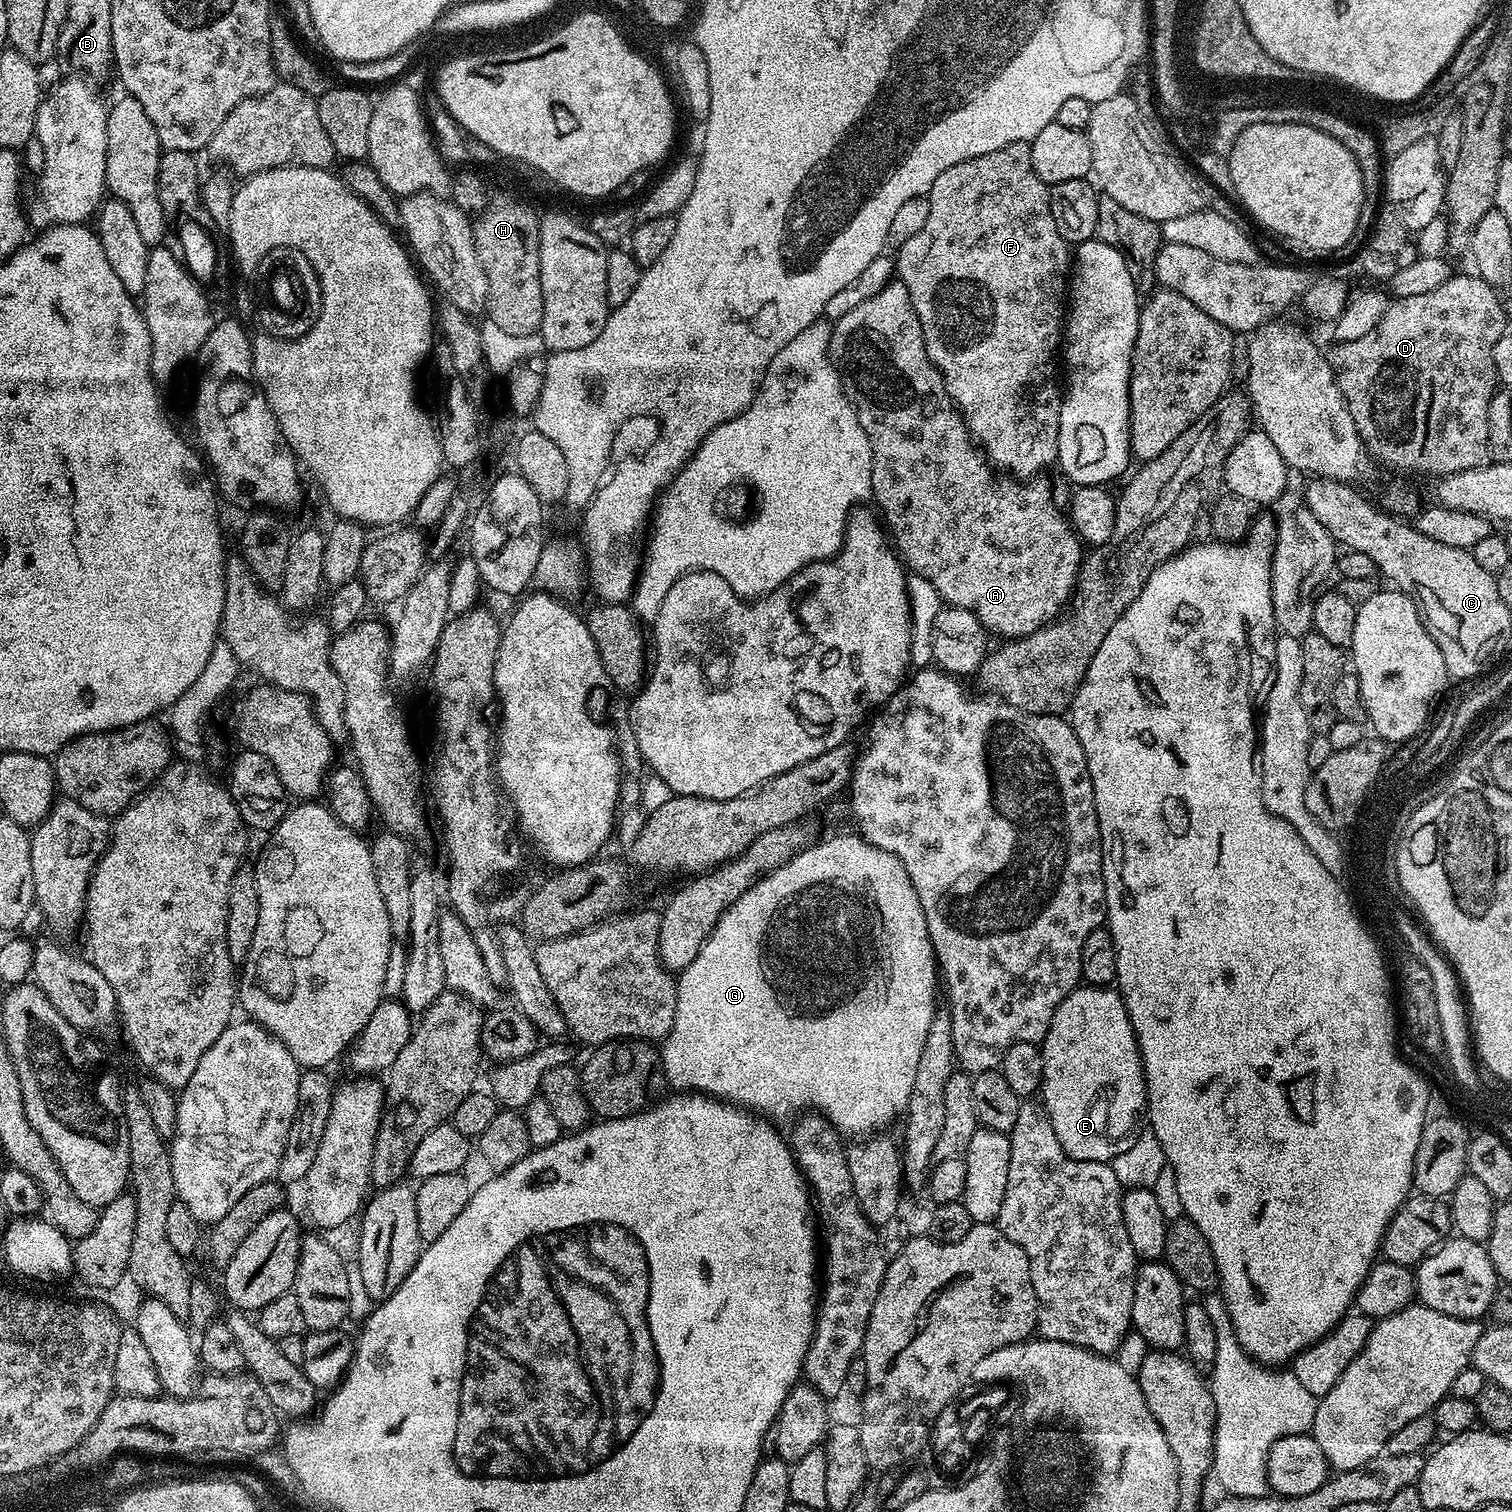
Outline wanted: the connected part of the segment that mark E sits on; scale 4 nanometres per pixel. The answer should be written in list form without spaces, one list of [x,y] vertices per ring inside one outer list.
[[[1078,986],[1070,995],[1062,998],[1058,1010],[1054,1010],[1054,1018],[1050,1018],[1050,1026],[1046,1030],[1046,1034],[1040,1044],[1040,1053],[1042,1054],[1042,1082],[1040,1083],[1038,1096],[1045,1110],[1048,1111],[1050,1126],[1054,1126],[1054,1134],[1058,1138],[1058,1142],[1066,1155],[1075,1160],[1089,1160],[1090,1162],[1107,1164],[1111,1162],[1116,1155],[1122,1154],[1124,1150],[1128,1150],[1130,1146],[1134,1145],[1135,1139],[1138,1138],[1141,1132],[1142,1121],[1146,1116],[1148,1095],[1146,1094],[1144,1067],[1142,1066],[1142,1058],[1140,1057],[1140,1047],[1134,1034],[1134,1026],[1128,1017],[1124,999],[1120,997],[1120,993],[1115,987]]]

